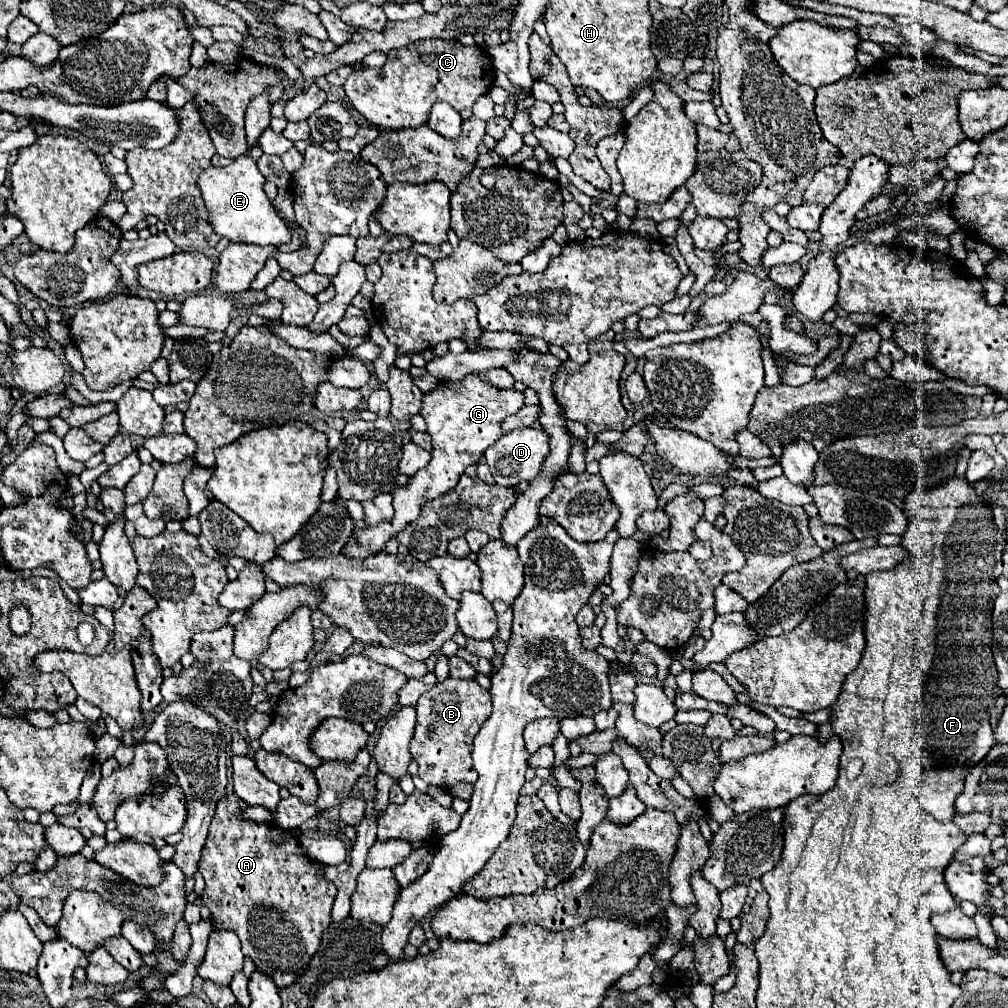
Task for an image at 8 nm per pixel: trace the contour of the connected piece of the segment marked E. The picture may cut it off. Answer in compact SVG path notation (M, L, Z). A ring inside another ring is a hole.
M249 155L233 159L233 163L227 167L211 165L209 169L205 169L197 179L197 187L209 213L207 223L213 227L213 231L221 237L227 237L229 241L239 243L253 243L253 245L287 243L291 239L291 231L275 213L271 201L263 191L263 185L265 177L261 175L257 163Z

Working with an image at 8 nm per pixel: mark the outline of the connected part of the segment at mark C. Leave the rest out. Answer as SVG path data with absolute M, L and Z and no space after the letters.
M427 39L427 41L415 41L401 49L391 49L387 55L387 63L381 69L363 69L351 73L351 77L345 83L345 93L353 107L373 125L381 129L403 129L403 127L419 127L427 121L433 103L447 101L457 111L471 109L477 101L477 97L487 95L493 85L493 73L495 67L491 65L491 57L477 45L461 45L459 41L447 41L447 39Z

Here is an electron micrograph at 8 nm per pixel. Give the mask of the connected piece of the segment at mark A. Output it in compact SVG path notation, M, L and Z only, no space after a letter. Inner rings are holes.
M235 793L223 795L217 803L217 811L209 827L209 837L199 861L199 873L205 879L201 903L211 911L215 929L235 931L241 939L243 955L253 959L257 971L271 977L275 985L283 989L293 985L305 973L311 957L317 953L323 931L331 923L331 907L337 889L331 881L323 877L323 865L305 855L297 837L291 831L285 831L275 823L257 823L245 819L241 813L247 807L249 805ZM211 855L219 857L211 863Z

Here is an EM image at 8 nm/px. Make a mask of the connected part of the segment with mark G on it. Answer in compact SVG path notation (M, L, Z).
M471 373L461 381L443 381L437 385L437 389L425 393L421 415L427 423L427 433L433 437L433 453L429 465L415 473L407 485L397 487L393 491L393 519L379 523L377 527L357 527L349 537L347 545L343 547L343 555L353 559L367 559L375 553L381 553L385 549L385 543L397 537L399 529L403 529L419 517L421 507L427 501L451 491L457 485L463 471L469 465L475 465L479 457L485 453L485 449L501 437L499 425L503 417L517 413L521 407L523 393L515 389L497 389L485 383L477 373Z

